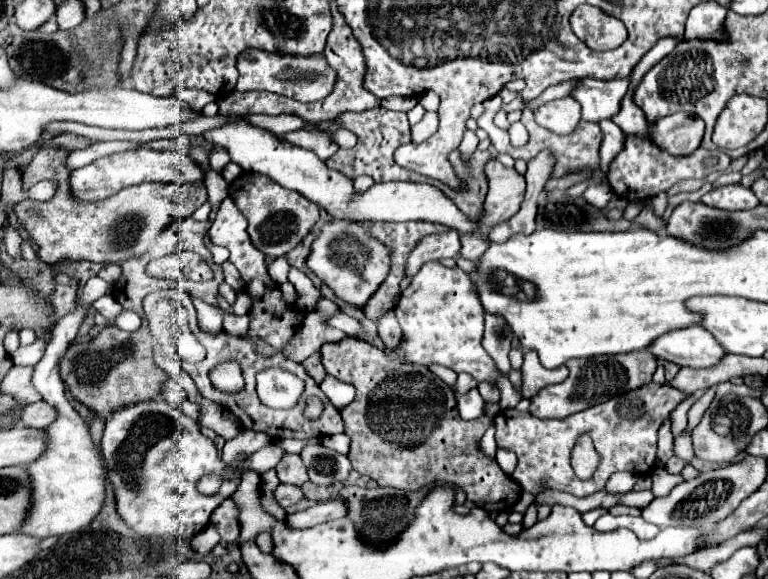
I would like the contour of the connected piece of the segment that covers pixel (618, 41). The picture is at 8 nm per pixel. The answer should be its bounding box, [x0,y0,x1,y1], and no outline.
[571,4,627,50]

